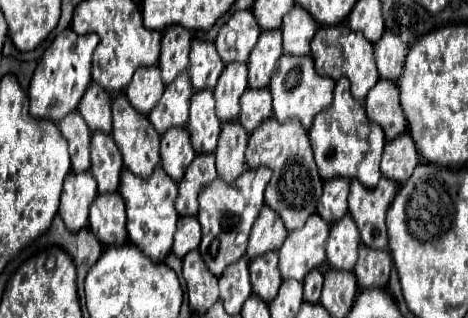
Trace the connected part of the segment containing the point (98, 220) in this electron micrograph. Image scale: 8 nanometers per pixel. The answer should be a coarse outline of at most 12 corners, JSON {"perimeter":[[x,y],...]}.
{"perimeter":[[118,193],[90,205],[90,231],[102,245],[126,243]]}

